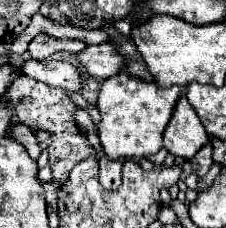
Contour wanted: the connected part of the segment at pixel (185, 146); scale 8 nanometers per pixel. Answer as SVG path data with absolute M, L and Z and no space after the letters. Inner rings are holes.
M181 94L173 110L173 116L165 128L163 146L175 156L183 156L185 160L191 160L195 152L205 144L207 144L205 126L201 124L187 96Z

